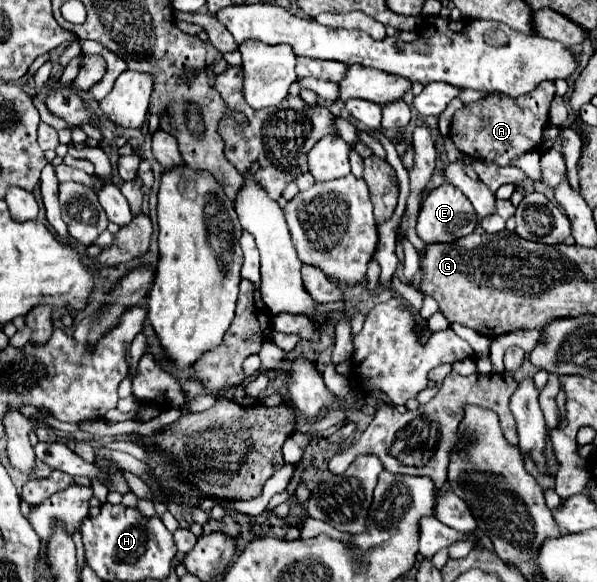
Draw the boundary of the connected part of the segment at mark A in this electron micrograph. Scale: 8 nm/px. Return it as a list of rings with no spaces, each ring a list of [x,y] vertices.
[[[543,81],[535,91],[517,99],[497,91],[487,93],[483,99],[467,103],[459,111],[455,111],[449,137],[453,145],[471,159],[479,155],[479,159],[495,163],[499,167],[511,165],[519,155],[537,151],[541,147],[543,131],[549,125],[549,105],[553,97],[555,97],[553,81]]]

